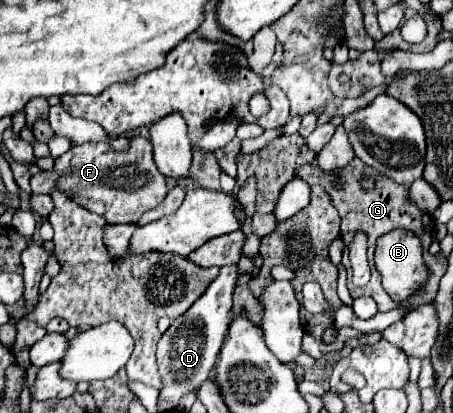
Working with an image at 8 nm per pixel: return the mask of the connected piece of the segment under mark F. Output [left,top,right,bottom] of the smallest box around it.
[31,136,169,224]

